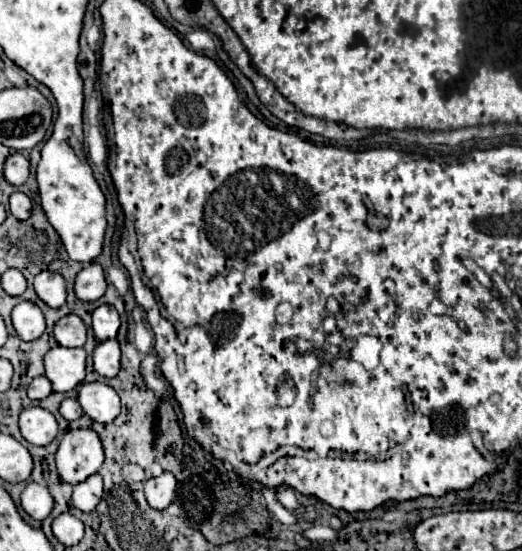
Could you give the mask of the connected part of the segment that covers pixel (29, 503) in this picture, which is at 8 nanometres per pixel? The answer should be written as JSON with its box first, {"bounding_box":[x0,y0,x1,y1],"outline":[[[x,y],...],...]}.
{"bounding_box":[20,483,54,519],"outline":[[[28,483],[26,489],[22,491],[20,505],[32,519],[46,519],[54,507],[54,499],[46,485]]]}

